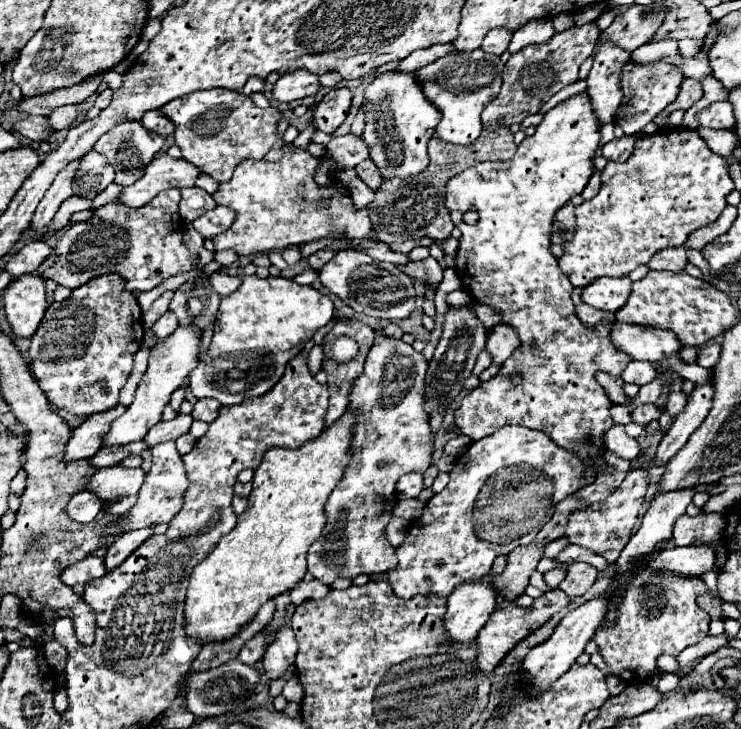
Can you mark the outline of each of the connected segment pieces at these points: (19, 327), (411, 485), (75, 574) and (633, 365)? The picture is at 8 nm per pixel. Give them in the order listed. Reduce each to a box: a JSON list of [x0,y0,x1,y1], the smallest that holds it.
[[3,275,45,337],[397,473,423,499],[63,555,105,585],[623,361,657,385]]

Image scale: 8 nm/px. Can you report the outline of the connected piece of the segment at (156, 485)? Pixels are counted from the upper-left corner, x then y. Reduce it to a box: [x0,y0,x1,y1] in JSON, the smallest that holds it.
[105,441,189,535]

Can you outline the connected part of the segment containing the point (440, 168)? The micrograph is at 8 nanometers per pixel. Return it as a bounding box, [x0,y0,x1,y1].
[369,125,517,243]

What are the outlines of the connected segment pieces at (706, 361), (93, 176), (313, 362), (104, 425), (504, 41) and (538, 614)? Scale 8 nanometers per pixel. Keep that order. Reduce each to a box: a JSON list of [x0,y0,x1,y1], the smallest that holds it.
[[697,343,721,369],[75,151,115,199],[309,349,325,375],[65,403,127,461],[481,29,511,55],[477,589,573,673]]

